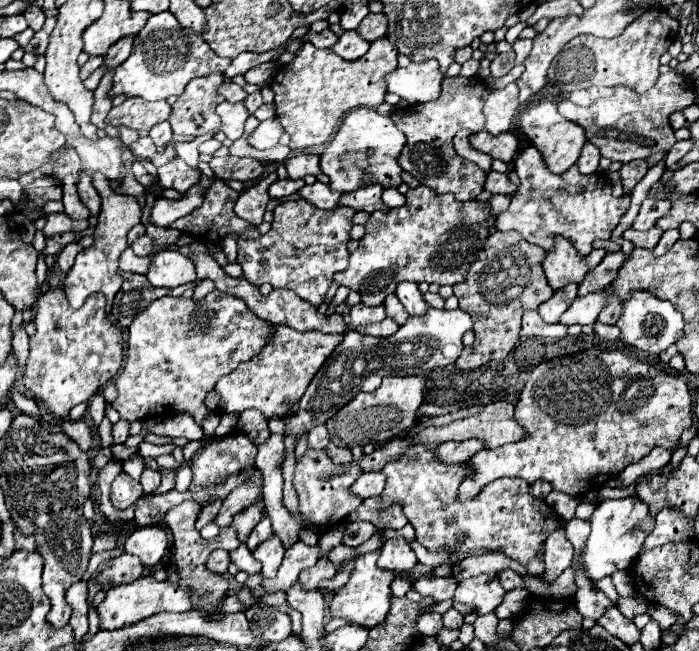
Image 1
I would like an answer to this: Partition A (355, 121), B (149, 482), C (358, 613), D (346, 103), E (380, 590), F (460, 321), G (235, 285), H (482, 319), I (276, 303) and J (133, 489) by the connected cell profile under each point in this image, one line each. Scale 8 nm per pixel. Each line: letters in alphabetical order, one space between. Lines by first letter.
A
B
C E
D
F
G I
H
J

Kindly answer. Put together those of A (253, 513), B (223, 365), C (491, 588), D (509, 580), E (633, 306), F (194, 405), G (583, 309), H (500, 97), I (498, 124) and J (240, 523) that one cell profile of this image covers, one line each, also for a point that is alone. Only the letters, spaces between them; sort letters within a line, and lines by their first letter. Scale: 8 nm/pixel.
A J
B F
C
D
E
G
H I

